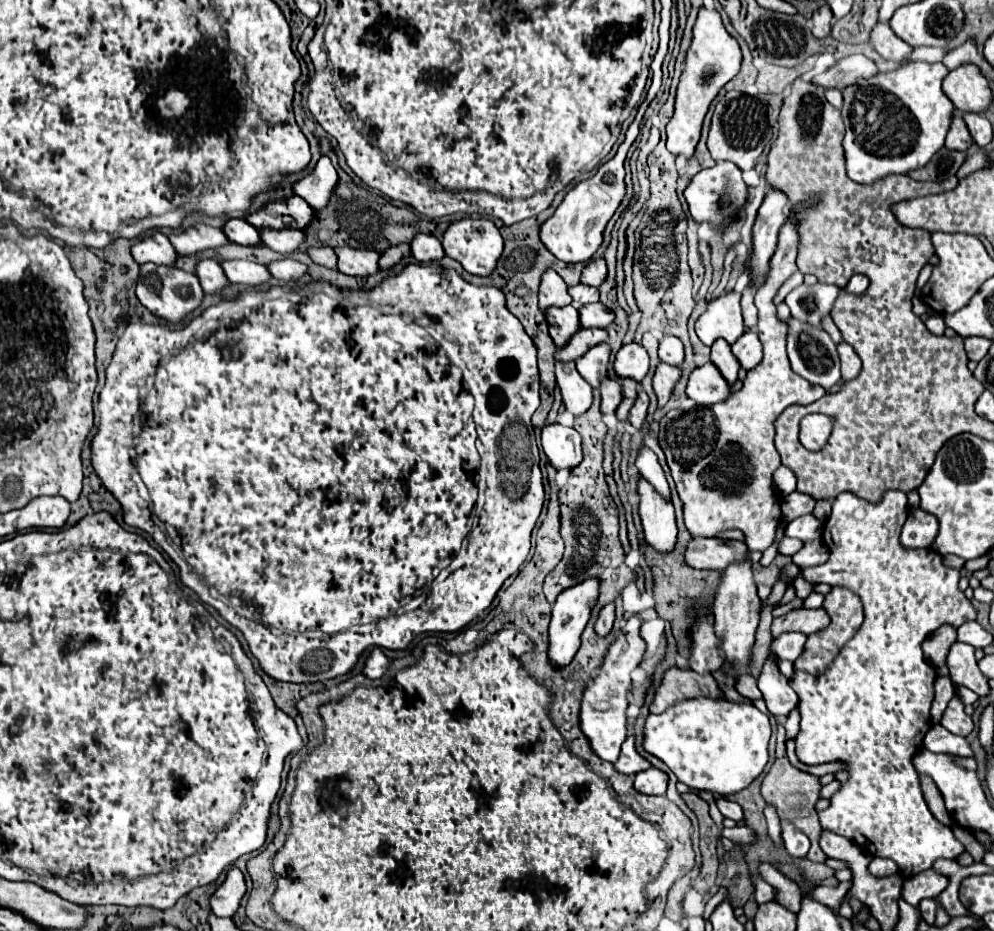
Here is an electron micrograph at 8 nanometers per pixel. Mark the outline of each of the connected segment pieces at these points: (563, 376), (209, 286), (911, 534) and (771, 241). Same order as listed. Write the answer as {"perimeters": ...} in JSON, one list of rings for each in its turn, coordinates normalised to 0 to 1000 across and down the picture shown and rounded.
{"perimeters":[[[[559,389],[559,410],[571,443],[577,447],[592,443],[592,436],[596,436],[596,415],[579,400],[577,389]]],[[[203,279],[197,286],[197,296],[201,299],[201,305],[207,316],[219,316],[229,307],[233,307],[233,303],[225,299],[225,290],[217,279]]],[[[922,546],[915,548],[905,580],[911,589],[936,589],[942,580],[942,571],[944,571],[942,554]]],[[[775,202],[759,238],[759,271],[755,277],[757,286],[757,299],[763,307],[767,303],[767,296],[773,290],[773,279],[777,277],[781,269],[781,253],[787,241],[791,238],[791,226],[793,226],[793,211],[781,202]]]]}

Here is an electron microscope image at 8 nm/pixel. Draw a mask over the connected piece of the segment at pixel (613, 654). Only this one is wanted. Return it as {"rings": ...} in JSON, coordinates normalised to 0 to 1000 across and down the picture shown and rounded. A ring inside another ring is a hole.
{"rings":[[[634,664],[630,672],[620,683],[618,692],[612,696],[608,713],[604,715],[598,735],[594,735],[586,748],[584,760],[584,780],[586,786],[592,791],[596,806],[612,818],[620,818],[624,812],[624,801],[630,795],[630,760],[632,760],[632,741],[634,741],[634,722],[644,715],[650,690],[644,683],[644,664]]]}

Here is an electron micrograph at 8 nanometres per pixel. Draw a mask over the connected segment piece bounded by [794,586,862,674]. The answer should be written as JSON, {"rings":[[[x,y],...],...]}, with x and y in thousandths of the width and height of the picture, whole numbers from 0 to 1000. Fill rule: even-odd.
{"rings":[[[839,629],[837,636],[831,638],[829,653],[831,653],[831,657],[833,657],[833,662],[835,662],[837,668],[835,668],[833,675],[825,677],[825,679],[821,679],[821,681],[817,681],[817,683],[813,683],[809,702],[799,711],[799,715],[805,718],[807,722],[817,722],[817,724],[829,722],[829,718],[833,718],[833,713],[837,713],[837,709],[841,707],[841,700],[863,679],[863,675],[865,675],[865,670],[867,670],[867,649],[865,649],[865,644],[863,644],[857,636],[853,636],[851,632]]]}

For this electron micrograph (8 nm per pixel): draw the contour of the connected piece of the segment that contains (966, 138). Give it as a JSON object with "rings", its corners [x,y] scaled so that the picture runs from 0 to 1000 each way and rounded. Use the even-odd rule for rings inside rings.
{"rings":[[[960,118],[960,129],[958,129],[958,135],[952,146],[952,159],[964,161],[964,163],[974,163],[976,157],[978,157],[978,148],[976,148],[976,142],[974,142],[970,129],[968,129],[968,122],[964,118]]]}

